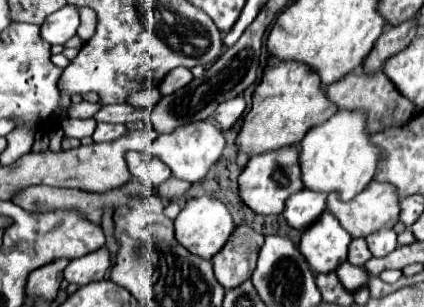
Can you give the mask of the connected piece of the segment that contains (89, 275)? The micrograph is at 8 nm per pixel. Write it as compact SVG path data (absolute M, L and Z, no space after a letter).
M102 247L102 249L94 251L94 253L72 259L68 263L68 267L64 269L64 279L68 283L76 283L76 285L82 287L86 283L104 279L110 265L112 265L110 263L110 251L106 247Z

